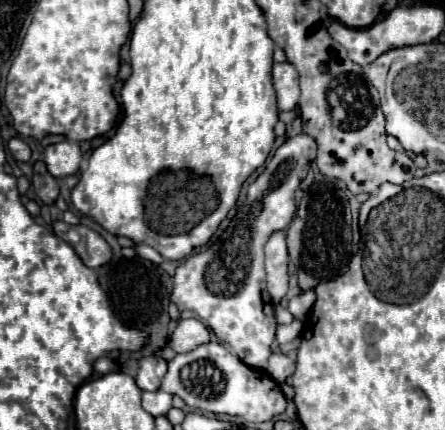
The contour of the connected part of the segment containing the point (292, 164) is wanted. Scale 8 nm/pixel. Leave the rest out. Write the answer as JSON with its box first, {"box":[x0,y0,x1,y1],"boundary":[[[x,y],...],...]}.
{"box":[171,133,317,369],"boundary":[[[299,133],[295,137],[289,137],[273,155],[271,165],[265,167],[265,171],[249,185],[247,189],[247,201],[243,205],[243,209],[235,215],[235,219],[231,221],[231,225],[223,231],[223,235],[219,237],[219,245],[215,249],[207,249],[201,253],[191,255],[183,265],[177,267],[175,277],[173,277],[173,293],[171,293],[171,301],[181,309],[181,311],[193,311],[197,313],[207,325],[209,329],[213,329],[213,333],[227,341],[233,349],[233,353],[249,367],[253,369],[265,369],[267,367],[267,359],[271,355],[271,343],[275,339],[275,315],[273,315],[273,305],[267,297],[265,291],[265,265],[263,265],[263,247],[267,243],[267,239],[279,231],[285,229],[293,215],[295,215],[295,189],[299,187],[299,183],[303,181],[303,177],[309,171],[311,161],[315,159],[317,153],[317,145],[313,137],[307,137],[307,133]]]}

